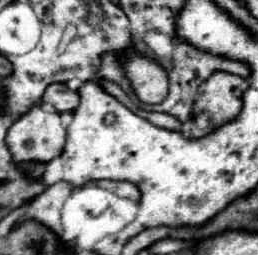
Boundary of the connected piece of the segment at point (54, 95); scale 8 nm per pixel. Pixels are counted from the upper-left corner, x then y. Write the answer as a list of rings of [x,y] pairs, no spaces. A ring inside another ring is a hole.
[[[54,83],[54,85],[46,87],[46,91],[42,95],[42,103],[50,103],[50,105],[54,105],[54,109],[58,113],[64,113],[64,111],[74,111],[78,107],[80,99],[78,99],[78,93],[70,91],[64,83]]]

